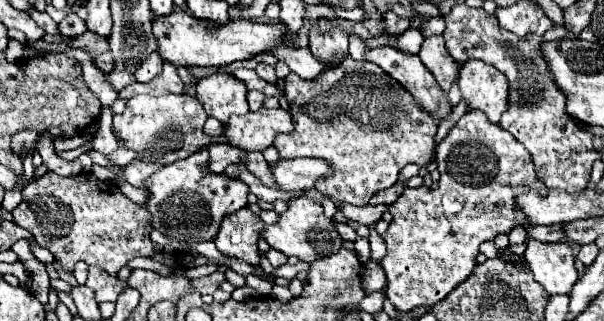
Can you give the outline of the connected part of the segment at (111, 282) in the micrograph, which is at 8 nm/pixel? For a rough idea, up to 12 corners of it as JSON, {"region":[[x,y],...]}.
{"region":[[98,266],[88,268],[86,286],[96,302],[116,302],[128,286]]}

